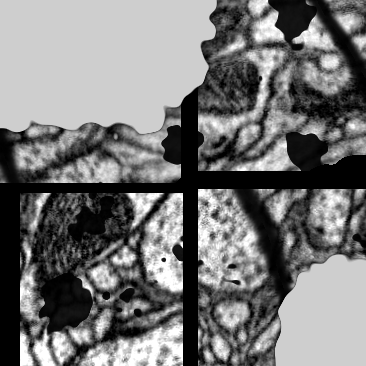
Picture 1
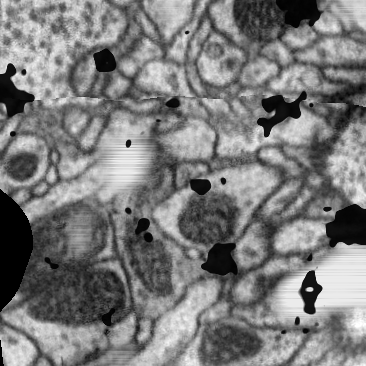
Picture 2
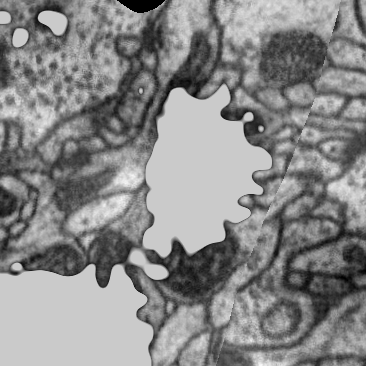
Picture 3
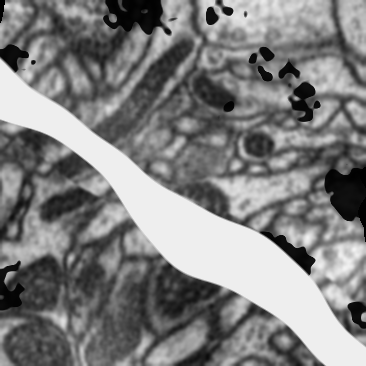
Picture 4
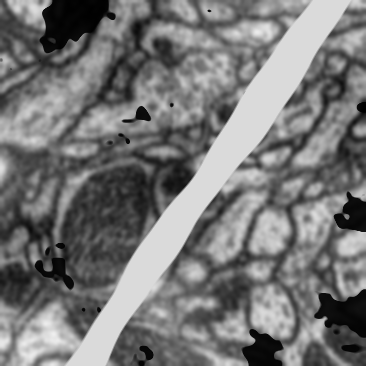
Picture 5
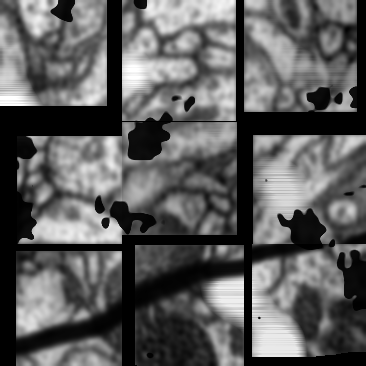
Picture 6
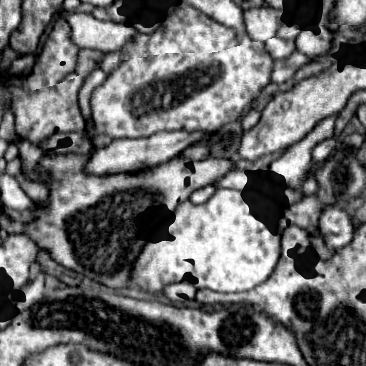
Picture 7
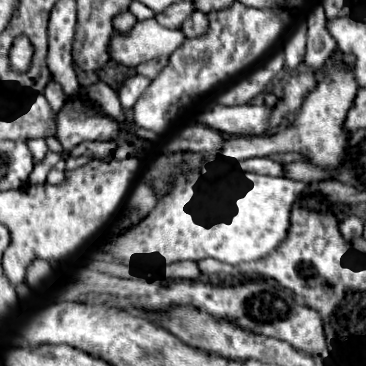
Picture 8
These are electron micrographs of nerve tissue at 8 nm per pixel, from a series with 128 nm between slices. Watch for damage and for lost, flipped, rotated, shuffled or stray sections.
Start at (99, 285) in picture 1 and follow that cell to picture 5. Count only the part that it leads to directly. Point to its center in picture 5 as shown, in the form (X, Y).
(216, 12)

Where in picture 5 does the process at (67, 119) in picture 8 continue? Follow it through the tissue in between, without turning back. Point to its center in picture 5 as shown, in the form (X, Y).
(31, 115)

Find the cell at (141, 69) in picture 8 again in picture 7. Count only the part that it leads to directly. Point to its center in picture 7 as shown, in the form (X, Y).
(87, 59)

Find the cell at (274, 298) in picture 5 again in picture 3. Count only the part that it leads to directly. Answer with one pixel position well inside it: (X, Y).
(278, 324)

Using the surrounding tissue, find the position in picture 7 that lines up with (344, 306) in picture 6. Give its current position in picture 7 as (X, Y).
(338, 312)

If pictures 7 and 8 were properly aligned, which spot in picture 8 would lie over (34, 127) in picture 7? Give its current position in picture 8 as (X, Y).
(81, 141)

